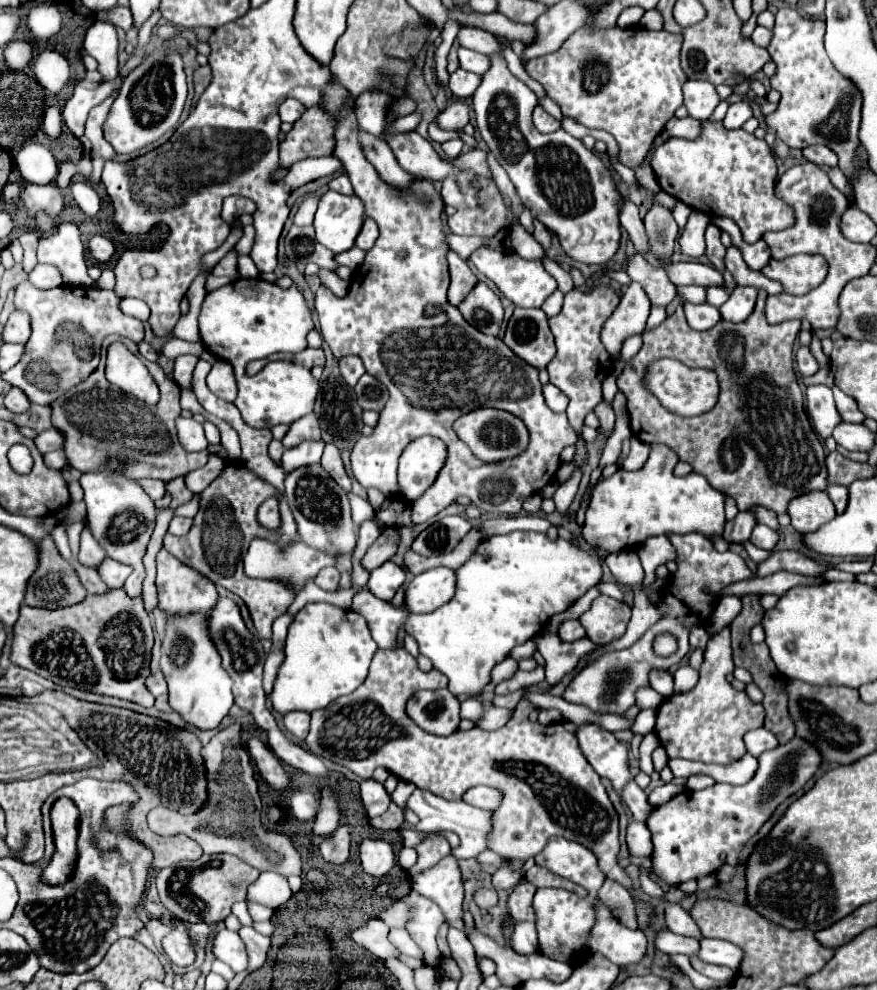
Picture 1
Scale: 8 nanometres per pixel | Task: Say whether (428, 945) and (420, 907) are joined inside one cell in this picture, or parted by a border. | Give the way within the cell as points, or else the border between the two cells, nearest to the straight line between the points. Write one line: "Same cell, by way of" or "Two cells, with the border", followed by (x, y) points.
Same cell, by way of (426, 926)

